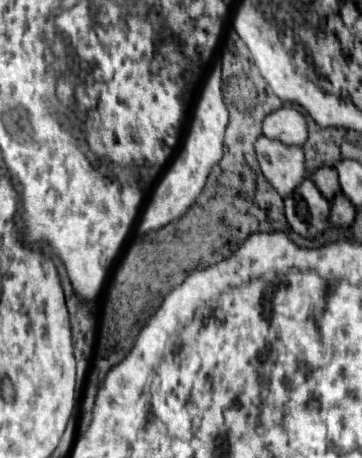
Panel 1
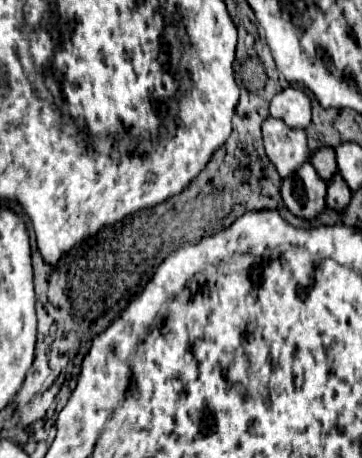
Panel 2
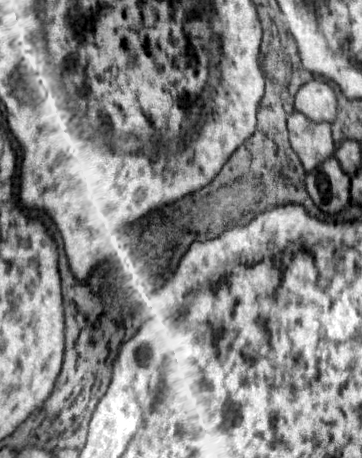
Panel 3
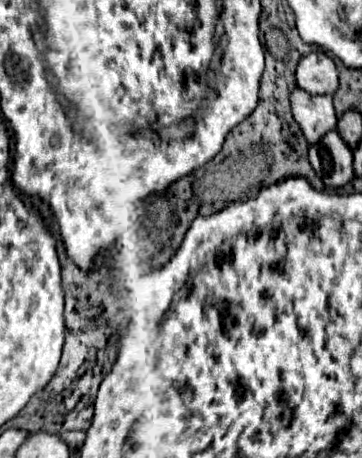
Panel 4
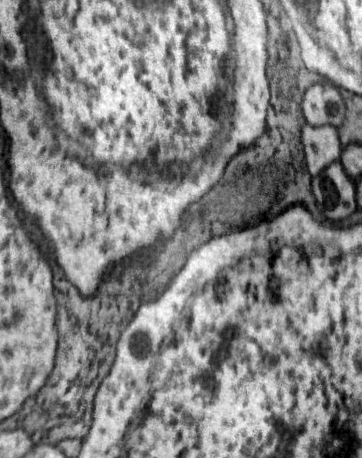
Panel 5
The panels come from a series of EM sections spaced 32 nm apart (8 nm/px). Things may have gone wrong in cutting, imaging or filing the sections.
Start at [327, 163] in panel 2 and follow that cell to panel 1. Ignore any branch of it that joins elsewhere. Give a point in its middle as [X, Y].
[326, 179]

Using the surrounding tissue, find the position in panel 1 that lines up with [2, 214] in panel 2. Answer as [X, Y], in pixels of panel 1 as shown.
[30, 259]

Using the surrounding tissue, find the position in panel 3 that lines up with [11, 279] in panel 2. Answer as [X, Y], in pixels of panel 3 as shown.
[40, 287]

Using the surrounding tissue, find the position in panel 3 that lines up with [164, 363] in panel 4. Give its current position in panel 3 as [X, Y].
[165, 399]

